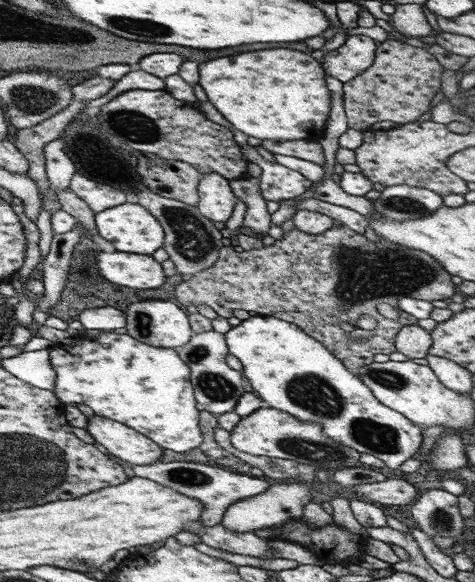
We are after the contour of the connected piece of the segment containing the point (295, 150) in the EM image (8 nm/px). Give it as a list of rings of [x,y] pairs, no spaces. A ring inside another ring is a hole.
[[[263,140],[261,147],[267,149],[272,154],[298,157],[319,165],[325,165],[326,158],[321,144],[311,140],[275,141]]]

